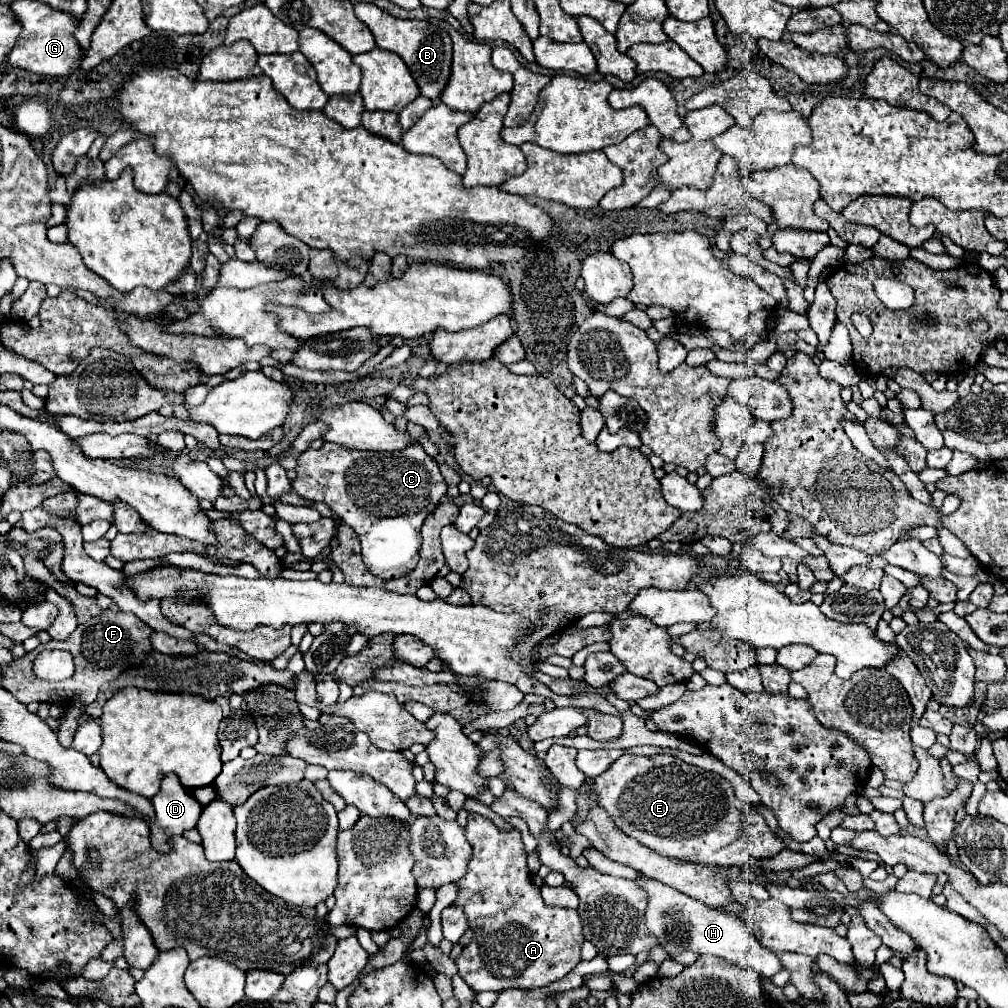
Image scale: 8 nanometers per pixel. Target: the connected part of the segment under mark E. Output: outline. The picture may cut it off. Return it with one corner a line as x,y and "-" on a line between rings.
621,755
607,771
595,777
595,791
599,795
597,805
607,809
613,823
623,833
667,857
691,859
695,863
713,863
715,867
745,867
753,857
775,857
785,849
785,843
773,833
757,807
737,799
729,781
717,773
689,765
671,755

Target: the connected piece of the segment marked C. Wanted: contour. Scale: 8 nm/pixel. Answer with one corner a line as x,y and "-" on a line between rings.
325,443
321,449
307,449
299,455
297,461
297,479
293,481
293,491
303,499
325,503
339,519
353,527
359,535
363,547
363,561
371,569
371,573
379,579
397,579
409,575
419,561
421,535
419,529
425,517
439,505
439,501
447,495
447,483
439,473
439,465
433,457
429,457
419,443
403,451
393,453
375,453
375,451
357,451
347,449
337,443

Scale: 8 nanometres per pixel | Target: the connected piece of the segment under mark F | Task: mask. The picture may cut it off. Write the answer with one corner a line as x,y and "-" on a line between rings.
111,609
103,611
99,617
89,619
83,625
77,625
77,629
65,639
65,641
49,641
45,643
47,649
65,649
73,655
75,659
75,673
73,677
65,679
65,681
45,681
39,679
33,673
33,661
35,657
41,653
41,645
33,651
29,651
23,659
15,659
11,665
1,667
3,669
3,687
13,693
17,697
17,701
21,703
31,703
31,701
39,701
39,703
55,703
61,707
69,707
73,703
83,703
89,705
97,699
99,687
107,681
113,681
121,671
125,671
127,667
139,663
139,659
143,659
143,655
147,655
147,651
151,651
151,643
149,643
149,635
151,635
151,627
147,627
141,619
137,619
131,613
113,613

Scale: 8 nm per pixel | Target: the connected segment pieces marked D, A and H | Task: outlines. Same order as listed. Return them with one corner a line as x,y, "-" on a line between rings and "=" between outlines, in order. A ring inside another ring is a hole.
175,773
165,775
159,793
151,801
155,807
155,819
149,823
151,845
155,845
157,851
169,851
169,837
193,829
203,805
189,789
183,789
=
469,813
467,827
465,827
467,841
473,845
473,857
469,863
467,875
457,881
459,883
459,897
453,905
461,907
469,919
469,927
479,929
477,939
463,949
463,955
455,959
461,979
475,989
481,991
503,991
509,987
517,989
539,989
557,979
563,979
579,961
581,961
581,945
583,937
583,923
575,909
563,907
547,907
541,899
539,887
533,885
533,877
527,869
527,853
521,841
519,829
501,831
495,823
483,815
=
645,877
637,885
645,887
645,891
649,895
647,927
651,931
651,935
657,937
659,945
667,949
669,955
677,955
681,951
695,951
701,955
719,955
739,967
755,969
763,977
773,977
775,973
779,973
783,969
783,963
779,961
779,957
757,941
757,937
753,935
753,931
749,929
749,925
743,919
735,919
717,909
711,909
711,907
699,903
697,899
693,899
681,891
675,891
655,879

